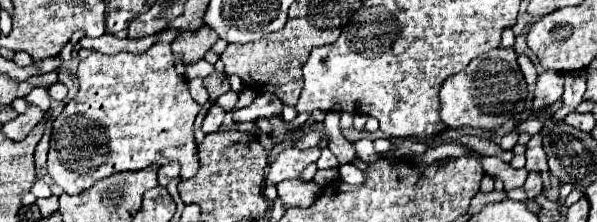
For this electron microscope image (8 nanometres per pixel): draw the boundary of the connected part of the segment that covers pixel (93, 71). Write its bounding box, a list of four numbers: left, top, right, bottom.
[48,30,200,194]

